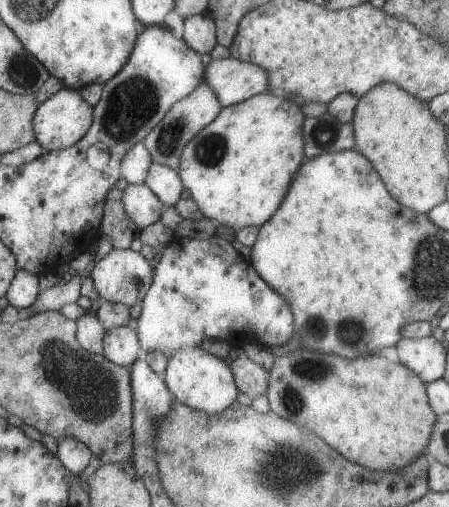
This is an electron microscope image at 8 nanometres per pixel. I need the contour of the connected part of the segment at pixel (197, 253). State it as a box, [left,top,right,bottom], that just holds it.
[137,236,294,360]

